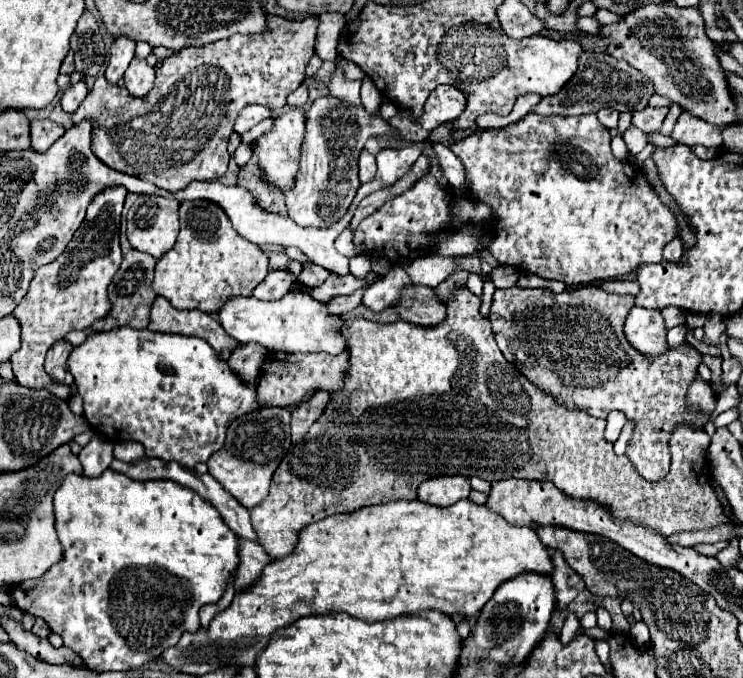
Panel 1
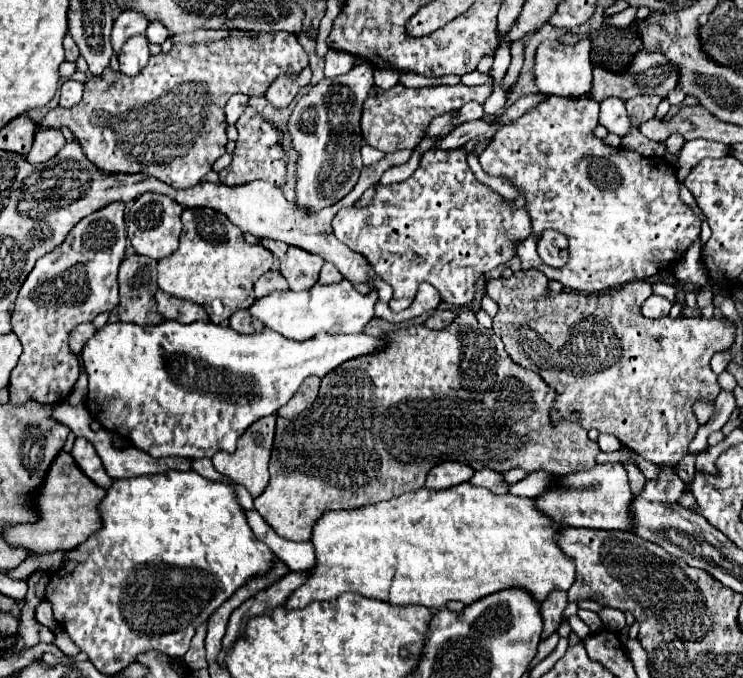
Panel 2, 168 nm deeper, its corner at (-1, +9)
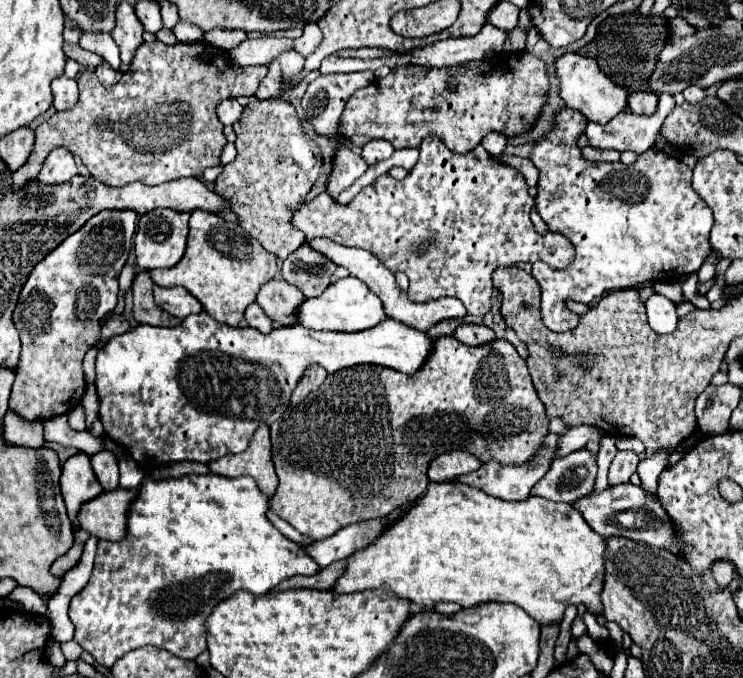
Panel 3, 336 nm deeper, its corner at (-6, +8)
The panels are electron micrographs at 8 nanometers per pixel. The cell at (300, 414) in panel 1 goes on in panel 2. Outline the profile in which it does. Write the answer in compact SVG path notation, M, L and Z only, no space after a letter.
M309 376L301 388L297 390L297 394L279 410L279 416L281 418L287 418L287 420L293 420L295 416L299 416L305 408L309 408L313 404L313 400L317 398L317 392L319 392L319 384L321 384L321 378L319 376Z

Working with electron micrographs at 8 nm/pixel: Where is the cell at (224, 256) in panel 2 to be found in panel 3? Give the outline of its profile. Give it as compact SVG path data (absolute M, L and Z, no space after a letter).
M196 209L190 214L188 247L182 261L172 269L150 271L150 277L160 287L180 285L188 289L210 317L230 327L238 327L244 319L244 309L256 301L260 285L272 281L276 271L276 257L242 227L228 223L210 211Z

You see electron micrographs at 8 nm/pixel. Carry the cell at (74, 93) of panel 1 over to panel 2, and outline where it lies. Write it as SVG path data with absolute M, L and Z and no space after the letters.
M65 80L63 86L59 88L59 94L61 94L61 102L59 102L61 108L75 106L75 104L81 102L81 96L83 96L83 82Z

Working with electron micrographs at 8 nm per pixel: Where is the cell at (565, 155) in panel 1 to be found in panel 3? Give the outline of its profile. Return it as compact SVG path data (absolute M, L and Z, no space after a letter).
M562 109L556 117L556 129L538 141L532 151L532 163L540 169L536 209L548 231L562 233L576 249L576 257L568 269L550 269L546 263L532 265L532 275L542 289L542 319L552 331L570 331L578 325L580 317L568 311L568 299L592 303L602 297L602 291L630 289L656 279L682 279L696 273L712 253L710 229L714 217L710 207L692 189L692 169L676 155L666 155L660 149L638 155L632 165L586 161L576 147L576 139L584 133L586 123L586 117L578 111Z

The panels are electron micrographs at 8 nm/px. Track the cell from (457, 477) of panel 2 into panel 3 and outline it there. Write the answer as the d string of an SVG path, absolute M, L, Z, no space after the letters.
M450 451L450 453L442 453L440 457L432 459L428 465L428 479L430 481L452 481L458 475L476 471L482 463L466 451Z

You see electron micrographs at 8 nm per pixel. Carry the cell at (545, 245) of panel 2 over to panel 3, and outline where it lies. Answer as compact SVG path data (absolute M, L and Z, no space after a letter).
M430 135L422 141L420 159L406 179L396 181L390 175L382 175L346 205L340 205L328 193L320 193L312 203L302 203L294 211L292 223L304 231L308 243L310 239L326 237L346 247L370 251L392 273L404 271L410 279L408 297L416 303L456 297L470 315L482 317L492 309L492 271L496 267L544 261L550 267L566 269L574 261L574 249L564 235L550 231L544 235L536 233L530 221L532 205L534 199L528 195L526 179L518 169L496 161L482 145L466 155L458 155L446 149L440 137Z

